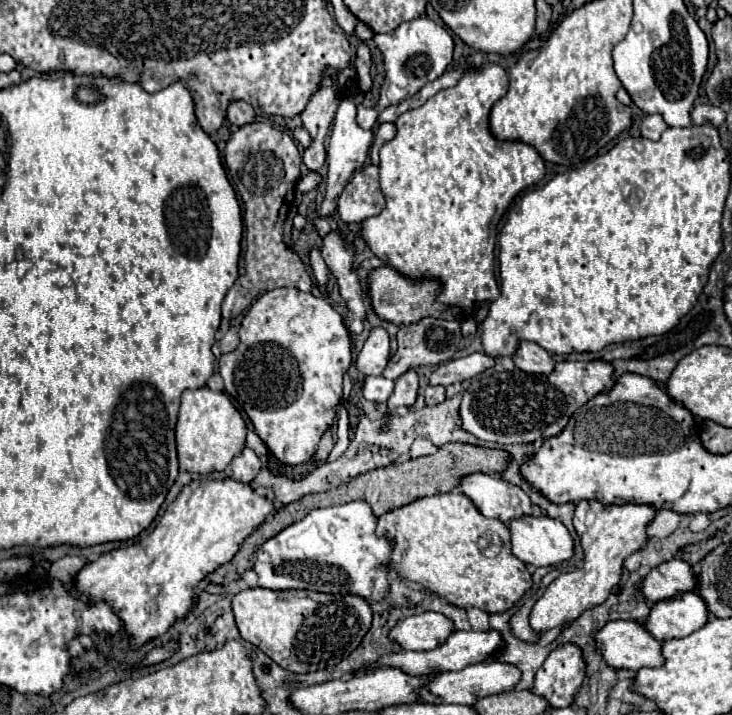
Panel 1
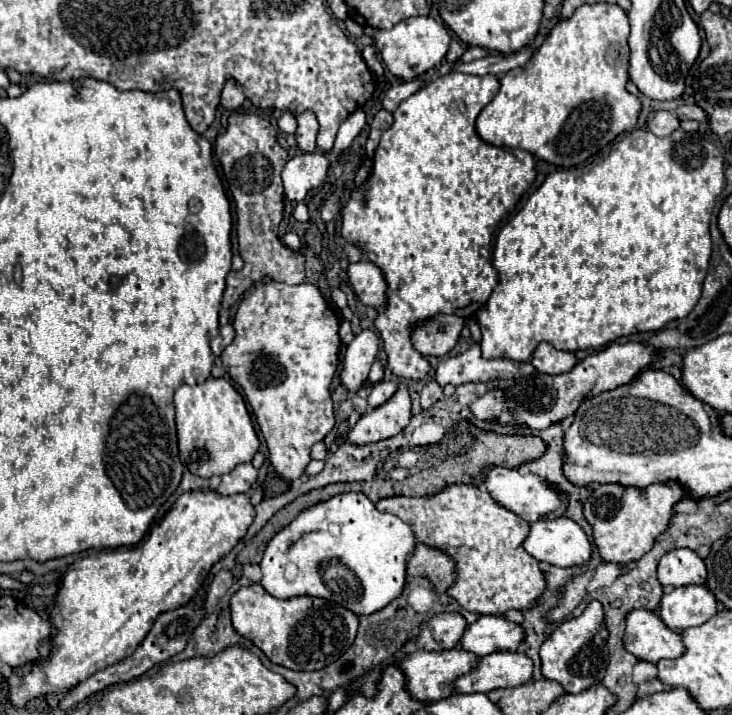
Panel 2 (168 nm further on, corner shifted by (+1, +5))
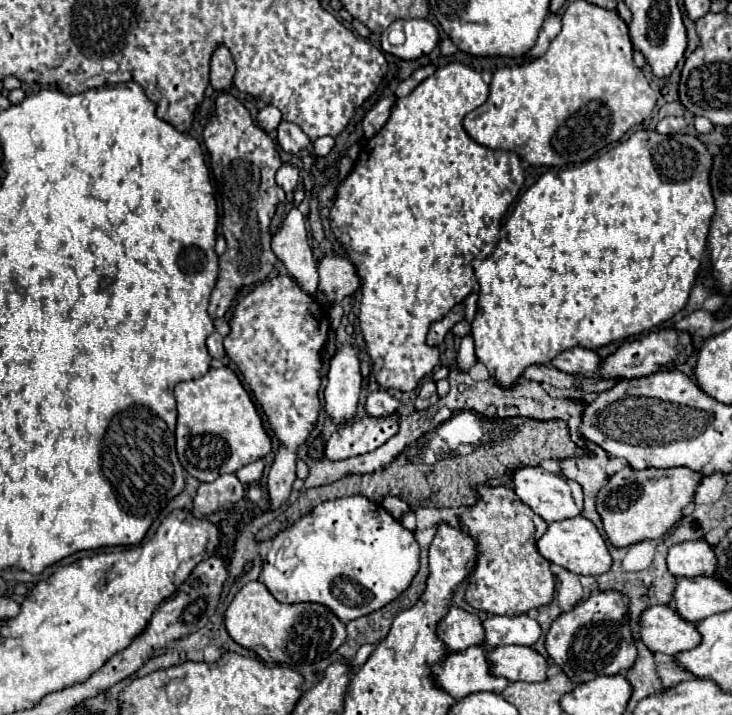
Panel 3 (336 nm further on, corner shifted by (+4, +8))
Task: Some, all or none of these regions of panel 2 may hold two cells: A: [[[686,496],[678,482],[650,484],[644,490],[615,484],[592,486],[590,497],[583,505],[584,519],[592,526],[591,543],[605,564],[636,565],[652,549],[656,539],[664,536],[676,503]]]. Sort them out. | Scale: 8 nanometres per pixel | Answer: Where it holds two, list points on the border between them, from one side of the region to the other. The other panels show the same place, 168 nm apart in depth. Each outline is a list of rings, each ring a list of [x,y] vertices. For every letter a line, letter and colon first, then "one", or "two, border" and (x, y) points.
A: one

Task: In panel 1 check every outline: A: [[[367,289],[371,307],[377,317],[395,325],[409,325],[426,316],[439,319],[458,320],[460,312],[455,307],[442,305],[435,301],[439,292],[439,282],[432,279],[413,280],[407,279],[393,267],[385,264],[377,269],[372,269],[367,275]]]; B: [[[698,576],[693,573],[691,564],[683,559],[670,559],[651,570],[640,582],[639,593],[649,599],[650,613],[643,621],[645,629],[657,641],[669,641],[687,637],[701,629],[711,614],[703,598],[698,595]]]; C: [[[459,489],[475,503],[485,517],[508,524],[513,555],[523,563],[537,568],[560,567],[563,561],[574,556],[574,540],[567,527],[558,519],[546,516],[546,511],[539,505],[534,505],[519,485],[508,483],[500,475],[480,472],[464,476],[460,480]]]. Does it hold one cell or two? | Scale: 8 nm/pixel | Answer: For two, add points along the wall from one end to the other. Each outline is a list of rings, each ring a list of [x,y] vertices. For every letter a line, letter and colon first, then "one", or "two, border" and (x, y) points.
A: one
B: two, border (696, 589), (687, 590), (669, 598), (663, 598), (649, 605)
C: two, border (545, 516), (525, 515), (513, 518), (507, 523)

